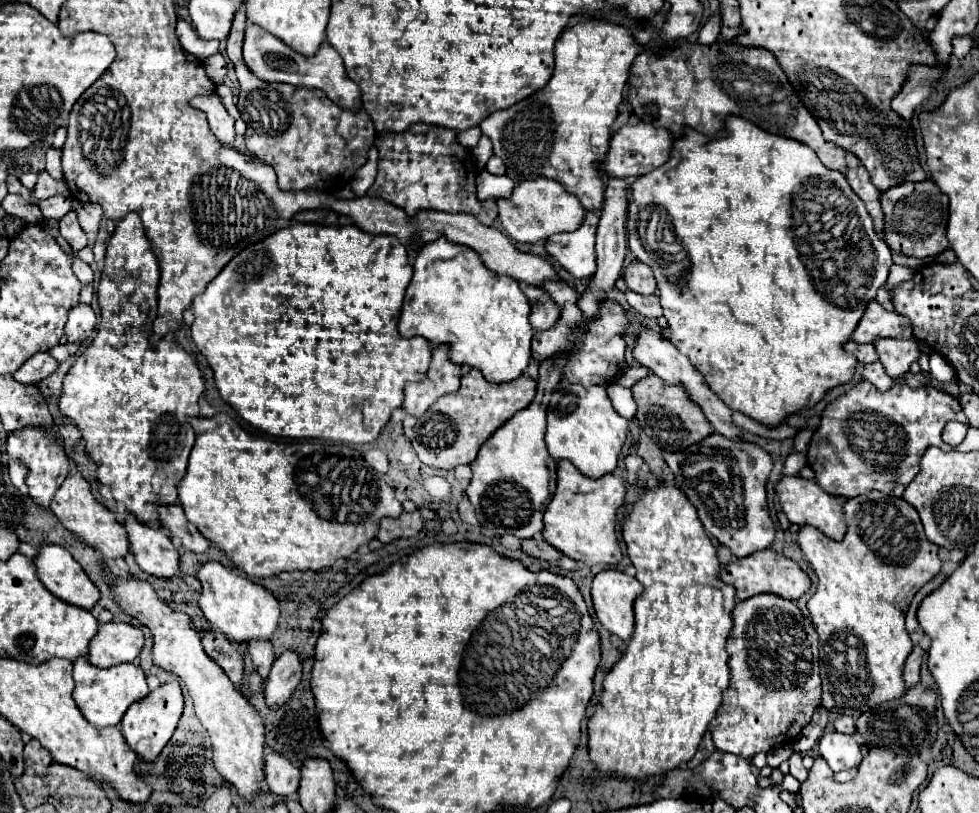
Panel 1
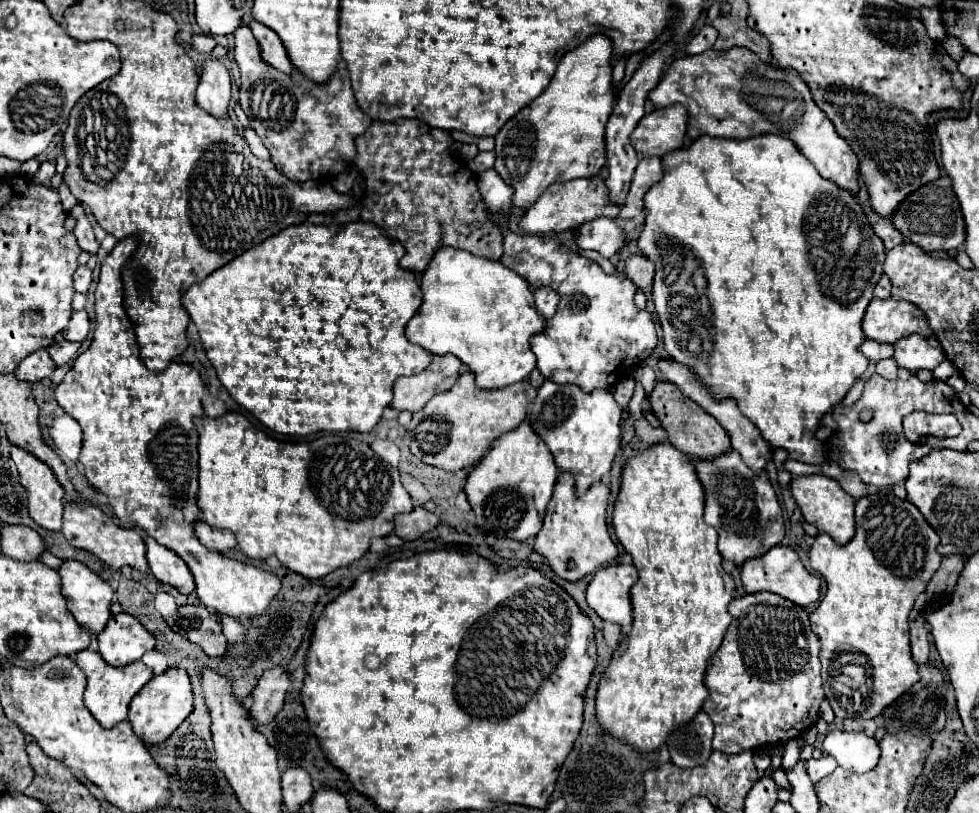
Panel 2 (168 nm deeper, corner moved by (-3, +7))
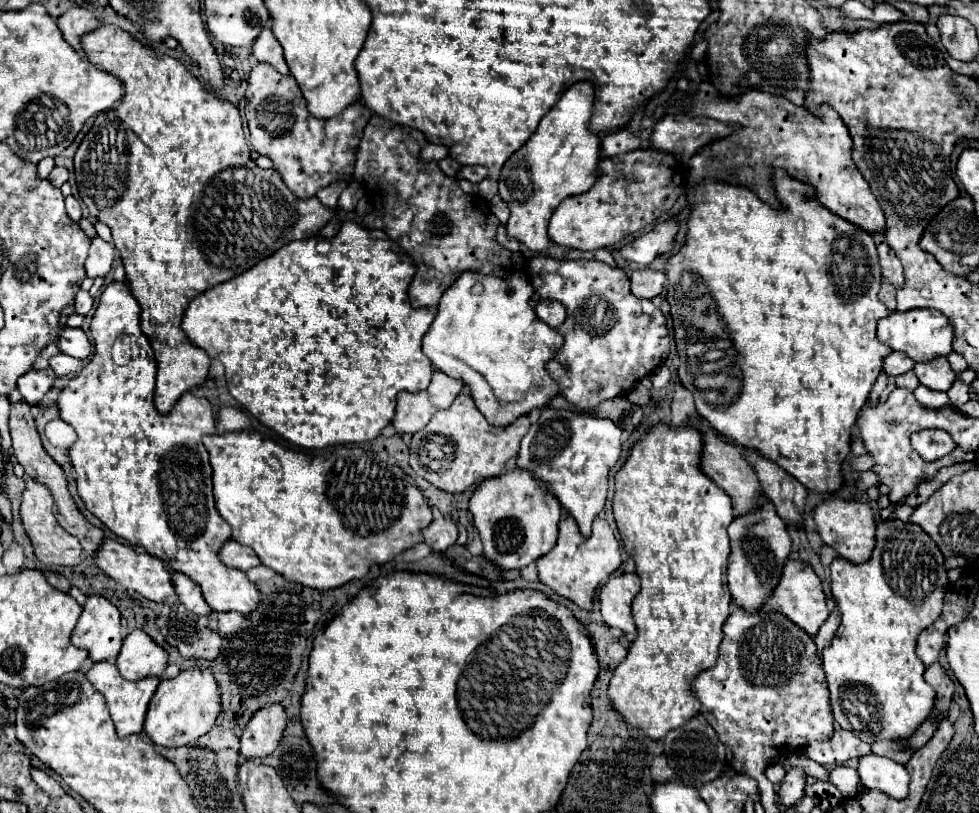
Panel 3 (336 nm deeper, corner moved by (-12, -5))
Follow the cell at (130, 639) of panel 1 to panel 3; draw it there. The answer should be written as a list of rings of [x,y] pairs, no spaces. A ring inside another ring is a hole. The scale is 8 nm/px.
[[[132,630],[116,658],[116,666],[126,680],[140,680],[146,676],[160,676],[166,668],[168,652],[158,646],[146,632]]]

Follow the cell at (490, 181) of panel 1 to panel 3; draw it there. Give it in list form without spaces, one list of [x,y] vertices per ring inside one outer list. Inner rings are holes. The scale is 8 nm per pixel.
[[[538,254],[528,260],[526,276],[540,298],[558,300],[568,310],[568,318],[558,328],[564,336],[564,344],[558,354],[546,364],[546,368],[552,380],[558,384],[560,394],[580,410],[590,412],[592,408],[598,408],[598,404],[602,404],[604,400],[628,394],[638,380],[650,376],[668,358],[670,342],[664,314],[650,300],[640,300],[632,296],[630,280],[624,270],[612,268],[596,260],[558,260],[546,254]]]

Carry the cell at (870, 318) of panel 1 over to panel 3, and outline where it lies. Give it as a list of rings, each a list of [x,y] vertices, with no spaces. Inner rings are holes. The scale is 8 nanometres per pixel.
[[[908,310],[904,314],[890,312],[884,320],[878,320],[878,340],[896,352],[904,352],[914,362],[928,362],[936,356],[946,356],[952,352],[954,332],[938,310]]]

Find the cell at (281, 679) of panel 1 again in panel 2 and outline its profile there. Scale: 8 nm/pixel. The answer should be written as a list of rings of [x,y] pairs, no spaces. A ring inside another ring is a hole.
[[[283,668],[265,672],[251,692],[251,706],[247,714],[259,724],[269,724],[281,710],[285,692],[291,686],[291,678]]]

